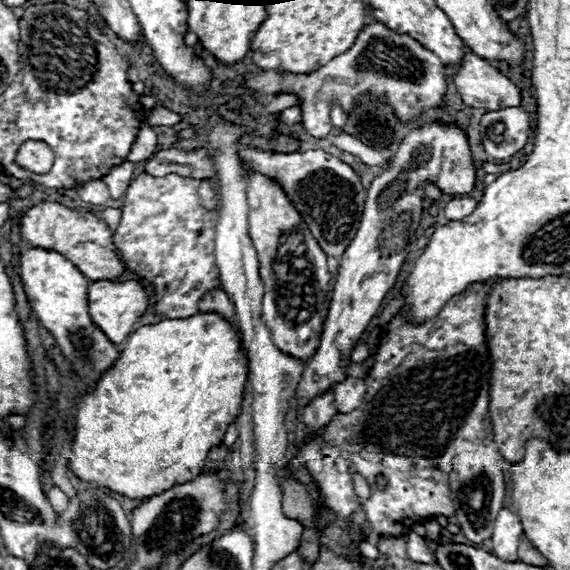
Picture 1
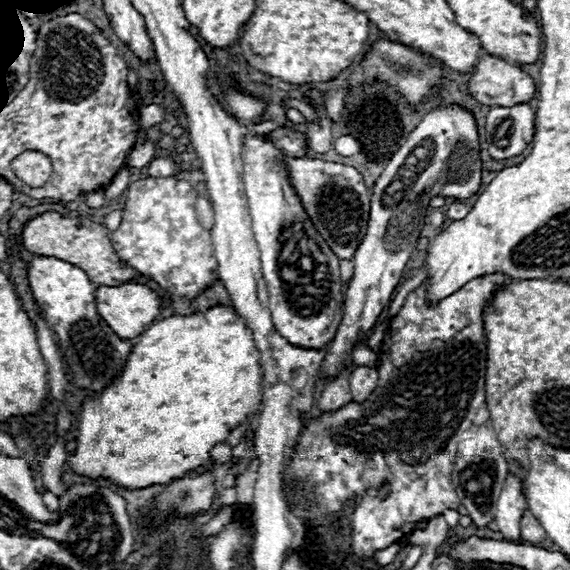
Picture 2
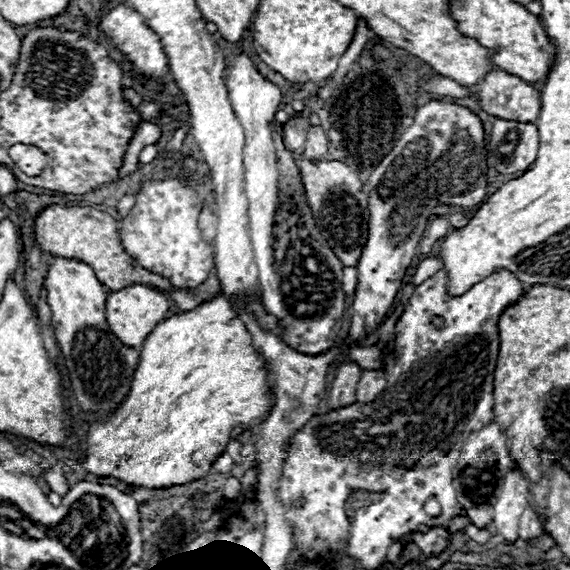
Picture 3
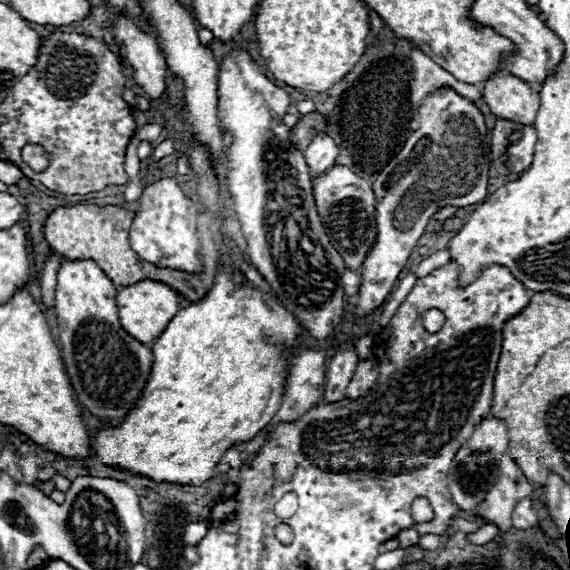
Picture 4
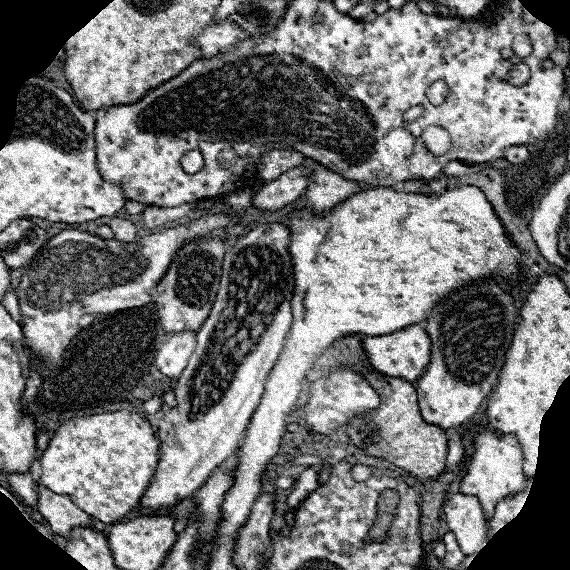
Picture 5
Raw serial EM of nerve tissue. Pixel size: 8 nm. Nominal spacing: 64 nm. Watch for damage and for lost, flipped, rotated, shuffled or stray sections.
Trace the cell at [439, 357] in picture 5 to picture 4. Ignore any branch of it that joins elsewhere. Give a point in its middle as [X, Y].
[108, 368]

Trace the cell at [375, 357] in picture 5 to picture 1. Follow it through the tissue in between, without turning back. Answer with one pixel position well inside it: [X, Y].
[115, 305]

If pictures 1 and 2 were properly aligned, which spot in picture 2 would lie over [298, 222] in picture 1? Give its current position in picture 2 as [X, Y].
[300, 226]

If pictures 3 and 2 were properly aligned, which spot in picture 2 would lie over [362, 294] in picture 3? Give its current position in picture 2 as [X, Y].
[361, 288]

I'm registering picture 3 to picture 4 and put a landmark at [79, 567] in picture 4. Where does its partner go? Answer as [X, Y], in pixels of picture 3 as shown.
[79, 569]

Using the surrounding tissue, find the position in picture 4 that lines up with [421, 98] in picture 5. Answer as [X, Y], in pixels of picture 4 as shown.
[293, 517]

